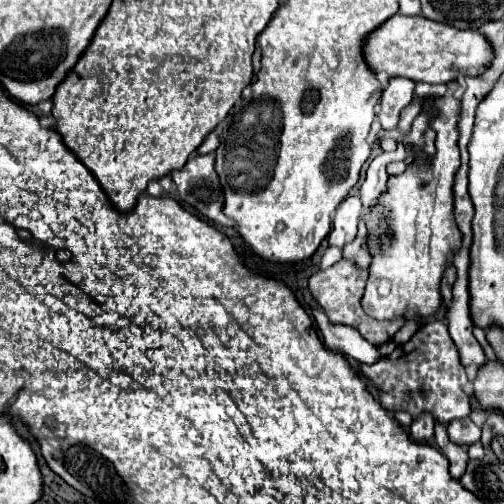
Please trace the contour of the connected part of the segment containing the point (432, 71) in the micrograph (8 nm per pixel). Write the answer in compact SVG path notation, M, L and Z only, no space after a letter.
M394 14L388 22L368 34L362 44L362 54L372 72L406 76L414 82L448 84L460 76L476 76L490 64L492 48L478 30L458 30L448 24L432 22L424 16Z

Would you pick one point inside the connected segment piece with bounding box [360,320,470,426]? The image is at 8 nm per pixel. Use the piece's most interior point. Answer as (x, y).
(424, 375)

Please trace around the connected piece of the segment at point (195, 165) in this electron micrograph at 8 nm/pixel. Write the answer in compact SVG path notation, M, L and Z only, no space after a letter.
M214 154L192 156L182 170L172 172L172 180L178 188L178 196L194 204L208 220L220 226L234 226L234 222L222 214L224 196L214 170Z

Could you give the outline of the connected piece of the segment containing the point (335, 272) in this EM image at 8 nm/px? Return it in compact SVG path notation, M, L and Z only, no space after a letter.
M340 260L336 262L334 266L330 266L328 270L320 270L316 274L310 276L308 280L308 290L312 292L314 300L320 304L320 308L326 312L326 316L332 320L332 322L340 322L340 324L348 324L348 326L354 326L358 328L358 332L374 346L386 342L386 340L392 340L392 336L396 334L396 330L404 324L404 320L394 320L394 322L378 322L374 318L368 318L368 314L362 310L360 306L360 298L362 298L362 292L364 292L364 284L366 284L366 276L368 272L366 270L358 270L352 262L348 260Z

